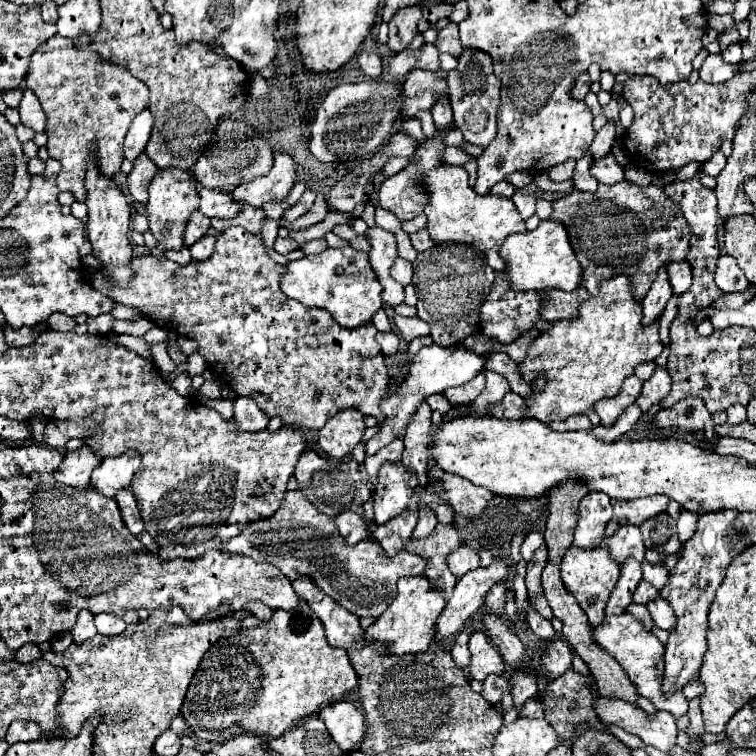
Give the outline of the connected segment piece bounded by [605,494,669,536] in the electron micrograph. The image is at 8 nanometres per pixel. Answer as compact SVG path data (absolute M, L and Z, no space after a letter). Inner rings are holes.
M647 496L647 498L637 498L637 500L611 500L615 514L611 522L607 524L605 536L611 536L615 530L619 530L625 524L635 524L641 526L647 518L653 518L657 514L663 514L667 510L669 498L667 496Z

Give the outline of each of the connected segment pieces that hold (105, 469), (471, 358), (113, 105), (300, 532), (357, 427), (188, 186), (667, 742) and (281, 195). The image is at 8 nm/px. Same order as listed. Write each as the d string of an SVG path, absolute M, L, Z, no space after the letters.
M135 450L125 452L117 458L103 458L101 466L91 474L91 488L101 496L113 498L117 490L127 488L131 484L133 474L141 464L141 456Z
M455 342L451 346L431 344L427 348L421 348L419 354L417 354L417 358L413 360L413 364L409 368L409 374L403 378L399 390L381 402L381 408L383 408L383 412L385 412L387 418L385 418L383 424L379 424L379 434L373 436L365 444L365 454L367 456L373 456L383 446L391 444L391 440L395 440L397 434L407 428L407 422L415 414L415 408L417 408L417 404L421 400L425 400L429 394L437 394L437 392L441 394L441 392L445 392L445 388L453 388L453 386L467 384L479 372L485 370L485 362L487 362L487 356L485 354L475 354L473 350L465 348L461 342Z
M53 36L49 38L45 44L41 44L41 48L37 48L37 52L31 56L31 64L29 64L29 74L27 74L27 88L35 92L35 96L39 98L39 102L43 104L45 116L47 116L47 150L49 156L53 160L61 162L61 172L57 176L57 188L63 192L71 192L73 198L77 202L85 202L85 176L81 176L85 172L87 166L87 156L93 156L99 172L107 178L113 178L123 162L123 140L125 134L129 130L129 124L133 122L133 118L149 108L149 88L131 76L129 70L125 70L123 66L111 64L101 60L97 54L93 52L81 52L73 46L73 40L63 38L63 36Z
M287 490L275 516L249 524L243 534L231 538L223 546L223 552L249 556L257 562L271 562L289 580L295 580L295 576L309 576L317 588L339 602L345 610L357 616L375 618L381 616L381 612L385 612L393 602L393 596L397 596L397 580L401 576L425 572L425 560L417 554L403 550L395 558L389 558L375 540L363 540L355 546L347 546L341 540L333 520L317 512L317 508L301 496L301 490Z
M355 408L341 410L319 430L319 446L331 458L345 458L359 444L365 430L365 416Z
M167 168L167 170L161 170L149 186L147 216L149 216L149 228L157 240L157 246L151 250L151 255L157 256L157 258L169 250L181 250L183 248L185 224L189 222L189 216L199 208L199 196L195 192L195 184L191 178L193 178L191 172Z
M603 696L595 700L593 710L603 724L615 724L625 732L639 736L641 740L645 740L645 744L651 744L663 752L675 746L677 726L675 718L669 712L647 714L629 702Z
M275 154L275 164L271 172L263 178L255 178L247 184L237 186L231 196L239 204L249 204L253 208L261 208L265 202L281 202L289 196L295 184L295 162L289 154Z

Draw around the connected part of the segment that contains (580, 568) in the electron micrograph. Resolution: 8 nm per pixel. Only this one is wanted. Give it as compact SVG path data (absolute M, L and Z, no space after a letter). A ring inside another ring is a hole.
M571 546L561 562L561 582L575 596L579 606L587 612L591 630L603 624L605 604L613 588L617 586L617 580L619 580L619 564L609 558L609 550L605 546L599 546L593 550L581 550L581 548Z

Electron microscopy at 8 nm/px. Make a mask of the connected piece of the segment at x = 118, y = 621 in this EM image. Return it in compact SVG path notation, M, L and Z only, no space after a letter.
M97 614L95 616L95 626L99 630L99 634L105 634L105 636L117 636L125 630L125 620L123 618L117 618L113 614Z

